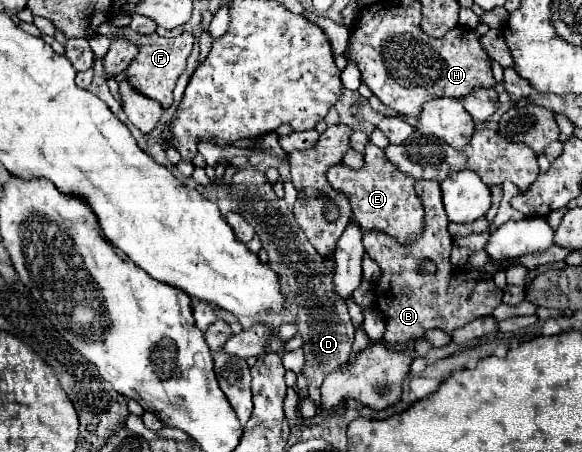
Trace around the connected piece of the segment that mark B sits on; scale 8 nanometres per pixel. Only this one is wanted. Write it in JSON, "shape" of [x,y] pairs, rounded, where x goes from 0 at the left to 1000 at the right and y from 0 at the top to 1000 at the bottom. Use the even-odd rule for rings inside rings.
{"shape":[[[720,398],[713,405],[713,420],[729,456],[729,513],[718,531],[701,535],[701,540],[687,540],[670,527],[667,518],[653,513],[653,509],[632,509],[629,513],[629,558],[636,562],[636,571],[653,588],[653,615],[643,628],[643,677],[649,677],[649,686],[660,695],[660,717],[663,717],[663,735],[660,735],[660,757],[667,761],[698,761],[701,752],[718,752],[729,743],[732,730],[739,726],[756,726],[763,735],[780,735],[794,721],[801,721],[804,712],[811,712],[821,699],[842,699],[849,690],[849,681],[856,673],[863,673],[863,642],[849,628],[845,615],[828,615],[828,619],[797,619],[794,602],[797,597],[784,597],[773,584],[773,558],[780,544],[780,531],[770,513],[770,482],[763,469],[763,451],[759,451],[759,425],[756,425],[756,403],[753,398]],[[725,571],[742,571],[749,575],[753,602],[742,611],[722,611],[718,602],[718,580]]]}

